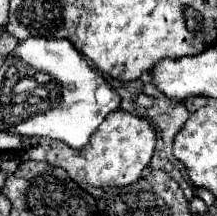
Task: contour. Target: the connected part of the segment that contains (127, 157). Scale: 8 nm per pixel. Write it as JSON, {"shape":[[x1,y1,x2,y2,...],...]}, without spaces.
{"shape":[[126,111,110,113,90,137,90,143,82,149,70,149,62,141,40,137,38,145,24,145,24,153,30,159,46,161,54,167,62,167,74,183,78,183,86,193,92,197,100,197,108,189,132,185,142,177,144,167,148,167,150,157,156,145,156,131,150,127,148,121,134,117]]}

